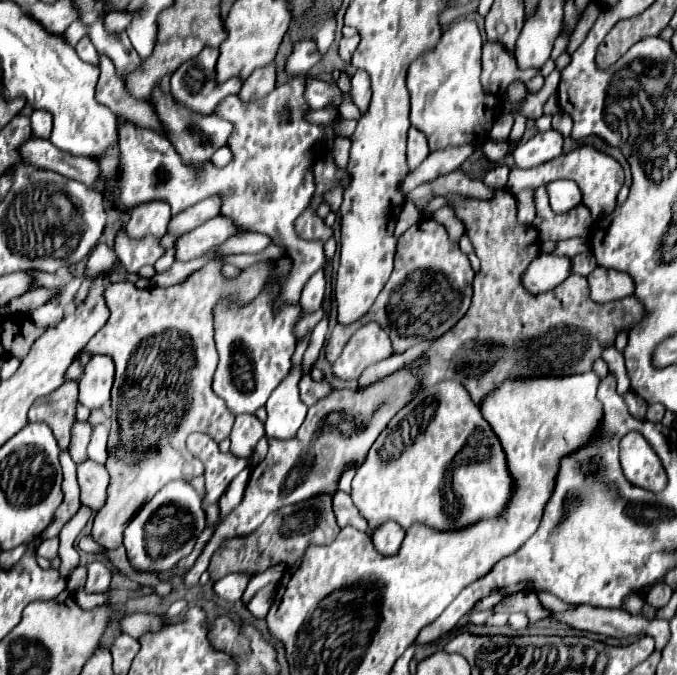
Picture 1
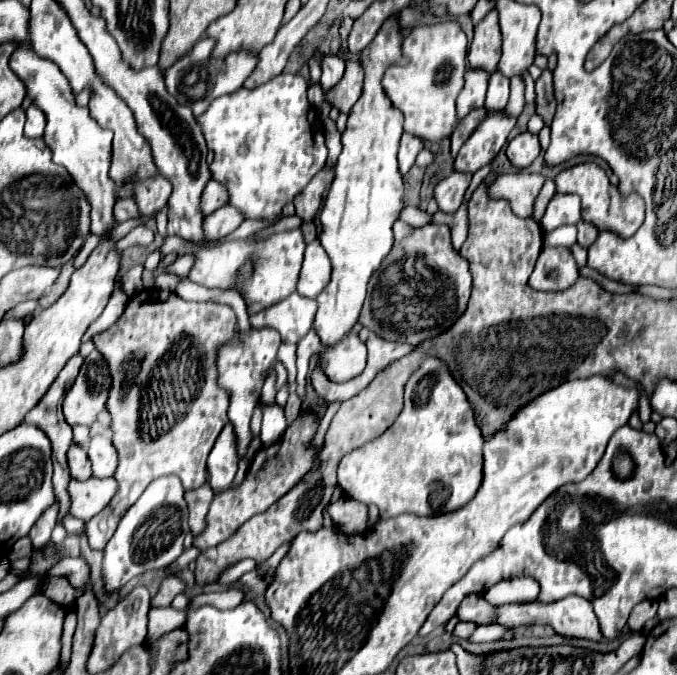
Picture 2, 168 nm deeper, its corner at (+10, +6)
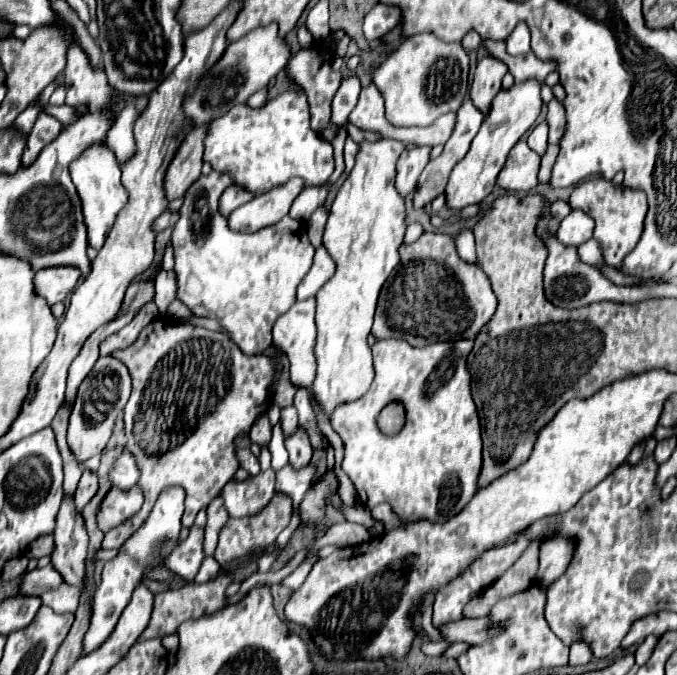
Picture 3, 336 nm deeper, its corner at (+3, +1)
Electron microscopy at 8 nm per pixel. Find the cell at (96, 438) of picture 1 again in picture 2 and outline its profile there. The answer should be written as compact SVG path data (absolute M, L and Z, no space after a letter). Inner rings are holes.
M101 433L101 435L91 437L87 455L93 465L95 477L111 477L113 475L113 471L117 467L117 451L115 451L109 435Z

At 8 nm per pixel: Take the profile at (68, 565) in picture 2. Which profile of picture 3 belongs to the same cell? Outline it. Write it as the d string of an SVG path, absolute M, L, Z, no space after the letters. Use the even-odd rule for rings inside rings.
M48 564L46 568L36 568L32 572L26 572L20 580L20 594L24 596L42 596L46 590L58 588L62 582L62 576Z

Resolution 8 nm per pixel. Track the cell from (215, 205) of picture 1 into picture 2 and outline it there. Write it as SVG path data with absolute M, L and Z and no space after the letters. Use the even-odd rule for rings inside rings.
M211 179L207 183L203 195L201 195L201 211L205 211L205 215L209 215L211 211L227 205L227 201L229 201L227 189L221 183L217 183L217 181Z

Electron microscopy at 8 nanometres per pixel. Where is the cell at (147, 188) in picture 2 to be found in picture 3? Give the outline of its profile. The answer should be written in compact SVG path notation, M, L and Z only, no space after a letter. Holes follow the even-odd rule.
M208 124L196 126L186 136L186 140L178 148L174 160L170 162L168 172L166 172L166 184L164 184L170 202L176 198L182 198L184 192L198 180L200 168L202 168L200 162L202 162L206 132L208 132Z

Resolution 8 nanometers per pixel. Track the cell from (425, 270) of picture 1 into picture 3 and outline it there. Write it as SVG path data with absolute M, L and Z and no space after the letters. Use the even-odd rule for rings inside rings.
M430 232L400 248L400 266L382 286L372 334L376 338L402 338L414 348L462 338L474 340L494 312L496 296L484 270L464 262L450 236Z

